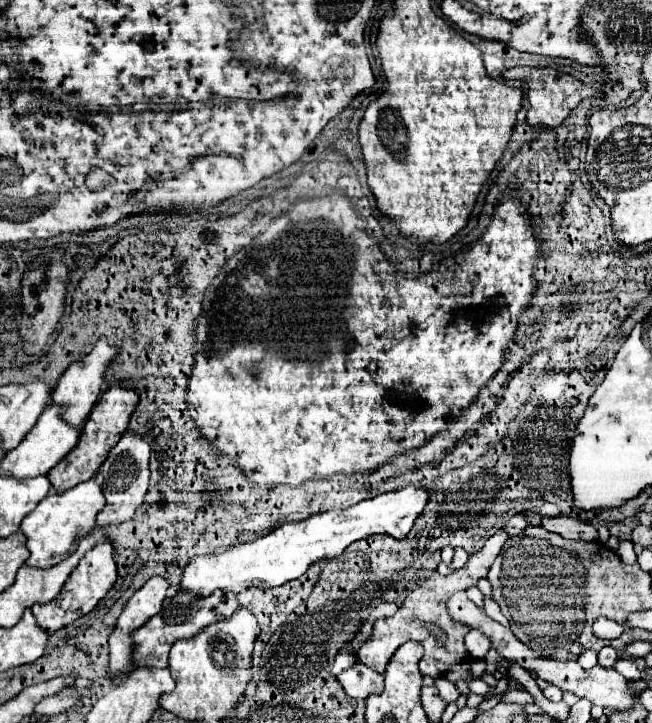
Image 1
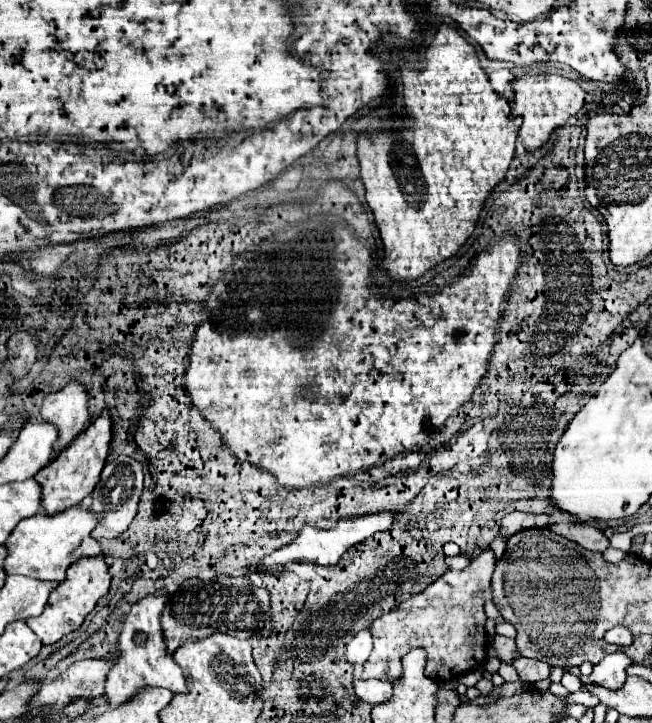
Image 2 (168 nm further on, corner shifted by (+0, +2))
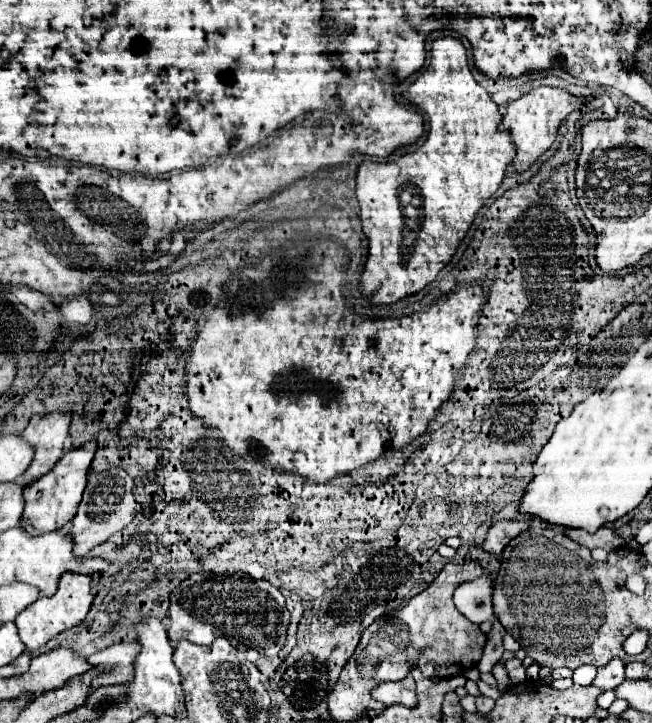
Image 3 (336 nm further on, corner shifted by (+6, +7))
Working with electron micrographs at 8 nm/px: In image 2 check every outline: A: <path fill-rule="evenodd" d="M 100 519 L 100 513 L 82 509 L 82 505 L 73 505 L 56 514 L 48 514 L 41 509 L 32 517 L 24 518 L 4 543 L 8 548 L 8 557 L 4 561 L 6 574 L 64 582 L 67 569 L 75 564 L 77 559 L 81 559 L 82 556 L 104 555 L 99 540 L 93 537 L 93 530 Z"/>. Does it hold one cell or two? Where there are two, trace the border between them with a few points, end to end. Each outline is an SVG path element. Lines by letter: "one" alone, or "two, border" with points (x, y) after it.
A: one

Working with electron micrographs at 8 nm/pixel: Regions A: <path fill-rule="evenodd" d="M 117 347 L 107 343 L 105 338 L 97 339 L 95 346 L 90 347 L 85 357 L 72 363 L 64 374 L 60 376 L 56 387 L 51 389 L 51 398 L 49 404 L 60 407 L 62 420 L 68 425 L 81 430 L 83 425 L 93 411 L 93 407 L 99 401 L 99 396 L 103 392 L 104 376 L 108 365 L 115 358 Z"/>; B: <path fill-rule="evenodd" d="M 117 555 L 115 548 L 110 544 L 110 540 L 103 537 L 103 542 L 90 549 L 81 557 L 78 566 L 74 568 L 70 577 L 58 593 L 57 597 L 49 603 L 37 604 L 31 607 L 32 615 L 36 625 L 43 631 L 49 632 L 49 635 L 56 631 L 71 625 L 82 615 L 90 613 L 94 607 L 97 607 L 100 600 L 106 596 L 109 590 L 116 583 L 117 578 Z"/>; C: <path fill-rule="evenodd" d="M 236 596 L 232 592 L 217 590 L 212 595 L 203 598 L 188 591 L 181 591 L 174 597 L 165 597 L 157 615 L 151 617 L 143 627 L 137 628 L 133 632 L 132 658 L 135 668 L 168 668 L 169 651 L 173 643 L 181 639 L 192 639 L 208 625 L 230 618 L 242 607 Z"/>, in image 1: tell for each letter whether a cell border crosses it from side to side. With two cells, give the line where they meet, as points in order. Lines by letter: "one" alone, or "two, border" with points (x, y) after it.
A: one
B: one
C: one

